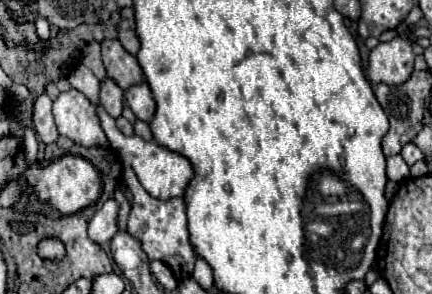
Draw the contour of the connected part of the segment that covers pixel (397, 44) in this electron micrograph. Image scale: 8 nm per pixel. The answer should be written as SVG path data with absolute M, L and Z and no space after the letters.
M399 37L389 43L379 43L367 61L367 77L373 83L399 85L405 83L413 71L415 53L411 45Z

